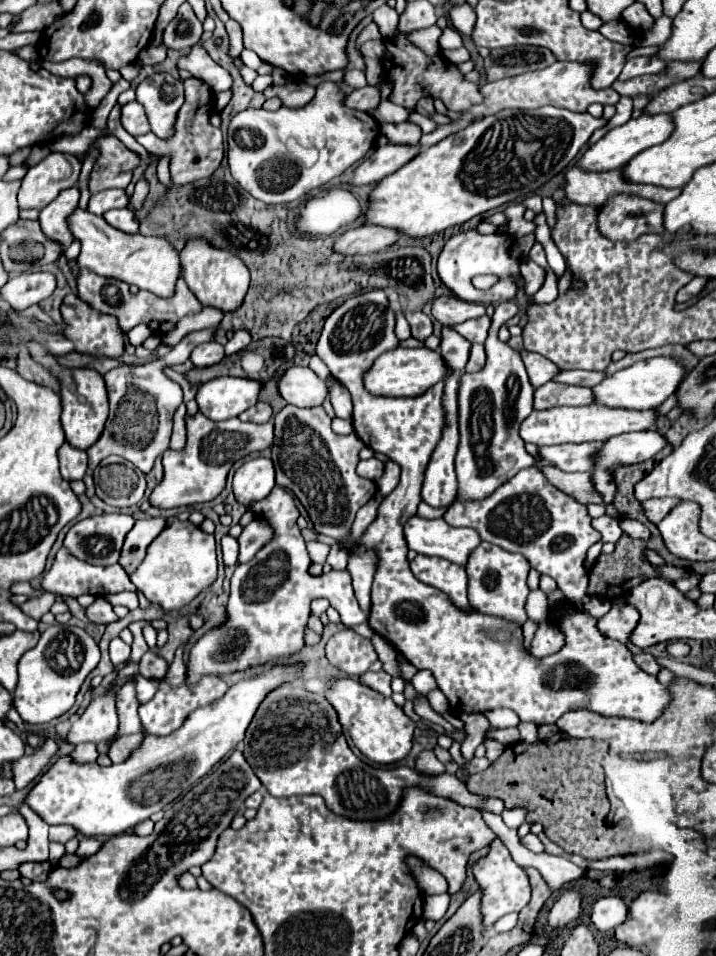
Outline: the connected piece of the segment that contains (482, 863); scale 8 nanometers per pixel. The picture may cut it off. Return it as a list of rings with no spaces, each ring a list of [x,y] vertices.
[[[494,839],[488,853],[484,857],[480,857],[478,861],[474,861],[472,865],[472,873],[474,879],[480,887],[482,899],[480,899],[480,913],[482,913],[482,925],[484,925],[484,935],[492,935],[492,927],[494,923],[512,911],[520,911],[528,901],[530,901],[530,883],[528,877],[524,873],[522,867],[518,867],[514,863],[514,859],[510,857],[508,849],[504,847],[504,843],[500,839]]]

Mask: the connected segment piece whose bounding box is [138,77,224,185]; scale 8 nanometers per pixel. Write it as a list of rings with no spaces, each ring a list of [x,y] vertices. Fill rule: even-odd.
[[[186,79],[184,81],[184,105],[178,111],[176,123],[174,123],[174,135],[170,139],[158,139],[151,131],[146,135],[138,136],[138,143],[144,145],[154,155],[170,155],[170,175],[176,185],[192,183],[202,177],[210,177],[214,169],[220,165],[224,157],[222,147],[222,131],[212,127],[208,123],[208,115],[212,109],[212,91],[202,79]]]

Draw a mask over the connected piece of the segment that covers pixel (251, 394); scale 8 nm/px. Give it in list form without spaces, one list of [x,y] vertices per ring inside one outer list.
[[[218,377],[202,383],[196,393],[198,411],[212,421],[224,421],[238,417],[242,411],[252,407],[258,399],[262,383],[238,377]]]

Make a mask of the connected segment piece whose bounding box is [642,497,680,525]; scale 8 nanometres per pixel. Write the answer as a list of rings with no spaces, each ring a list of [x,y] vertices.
[[[664,497],[664,499],[648,499],[642,503],[644,507],[644,513],[646,517],[652,521],[652,523],[660,523],[670,511],[674,505],[678,505],[680,499],[674,499],[674,497]]]

